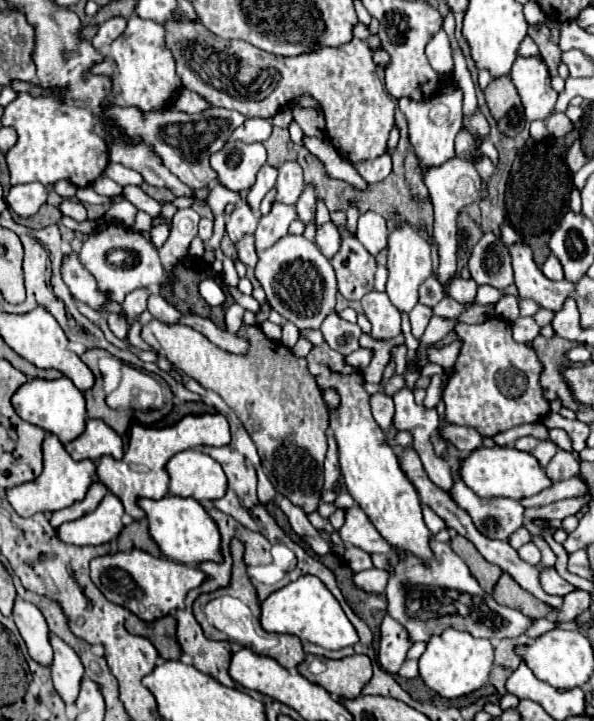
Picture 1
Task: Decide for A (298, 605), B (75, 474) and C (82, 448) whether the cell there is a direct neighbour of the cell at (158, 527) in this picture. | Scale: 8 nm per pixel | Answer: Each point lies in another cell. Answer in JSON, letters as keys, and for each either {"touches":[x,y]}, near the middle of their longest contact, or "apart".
{"A":"apart","B":"apart","C":"apart"}

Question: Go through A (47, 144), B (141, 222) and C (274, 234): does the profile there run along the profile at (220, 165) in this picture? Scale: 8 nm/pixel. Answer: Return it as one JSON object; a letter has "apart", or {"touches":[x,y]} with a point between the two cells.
{"A":"apart","B":"apart","C":"apart"}

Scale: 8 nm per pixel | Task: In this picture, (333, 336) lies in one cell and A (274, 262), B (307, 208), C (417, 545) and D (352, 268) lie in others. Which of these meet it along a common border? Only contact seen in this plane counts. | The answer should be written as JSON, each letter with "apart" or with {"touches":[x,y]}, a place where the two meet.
{"A":{"touches":[325,317]},"B":"apart","C":{"touches":[334,349]},"D":"apart"}

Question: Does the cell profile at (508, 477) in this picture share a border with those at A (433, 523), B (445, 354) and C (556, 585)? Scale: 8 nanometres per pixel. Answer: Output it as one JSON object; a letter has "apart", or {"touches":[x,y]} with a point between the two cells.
{"A":"apart","B":"apart","C":"apart"}

